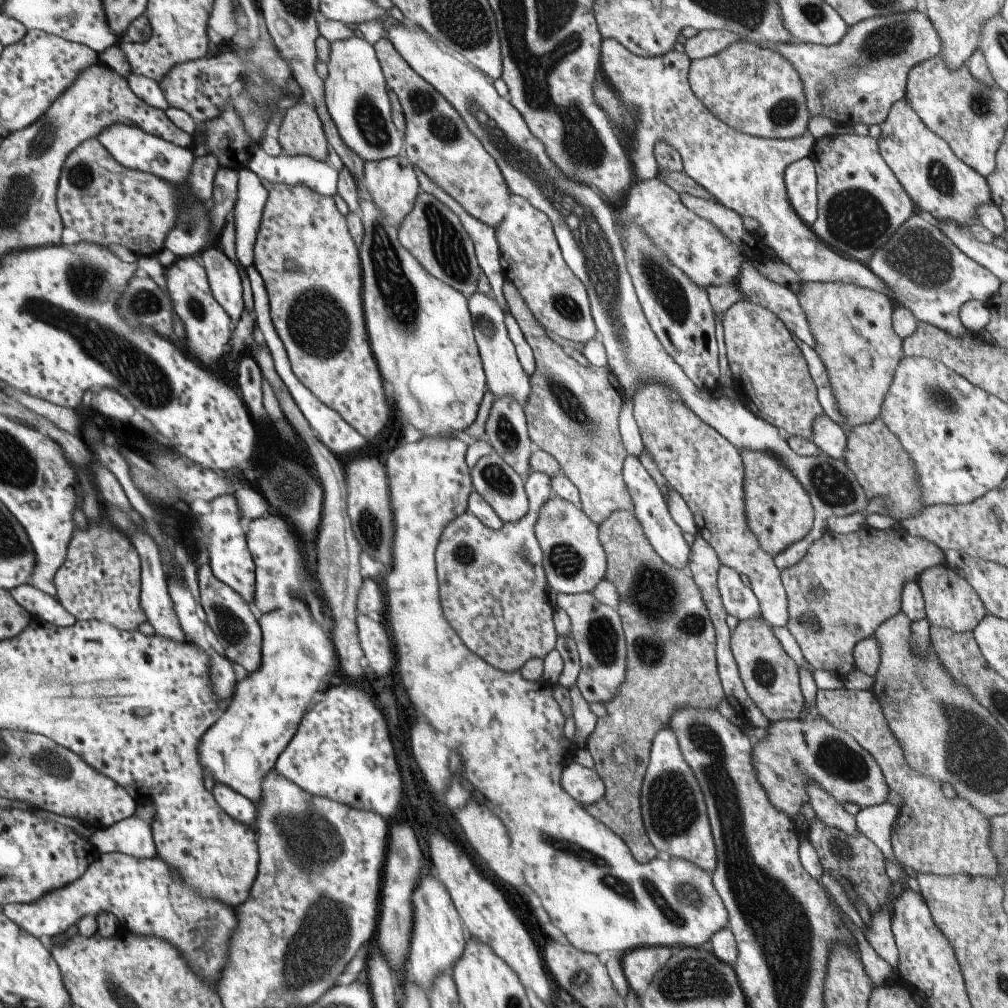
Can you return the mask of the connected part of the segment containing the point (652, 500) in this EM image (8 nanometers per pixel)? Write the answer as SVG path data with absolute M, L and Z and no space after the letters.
M626 455L625 460L622 462L621 474L632 502L631 514L637 519L643 534L653 547L653 550L667 564L673 565L678 569L686 568L689 546L681 535L682 531L671 519L669 513L667 513L664 498L653 478L649 476L649 473L638 460L628 455Z

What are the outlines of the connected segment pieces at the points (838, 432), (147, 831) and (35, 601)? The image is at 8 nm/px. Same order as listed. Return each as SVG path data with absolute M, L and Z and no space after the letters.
M819 415L811 421L810 441L818 448L819 453L842 460L846 436L841 427L827 415Z
M129 818L121 826L115 826L111 834L103 834L99 838L93 836L91 842L95 842L95 846L101 852L113 852L113 844L115 844L117 850L121 848L121 852L138 859L152 859L158 856L158 848L149 820L139 822L135 818Z
M31 582L10 591L32 618L39 618L43 622L50 622L60 627L70 627L78 621L57 597L39 590Z

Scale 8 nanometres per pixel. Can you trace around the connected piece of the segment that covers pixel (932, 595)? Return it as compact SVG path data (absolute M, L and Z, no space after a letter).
M943 566L940 569L925 569L919 574L917 584L924 602L924 613L931 625L945 627L956 633L972 630L979 624L979 621L986 615L985 607L979 600L977 593L949 567Z

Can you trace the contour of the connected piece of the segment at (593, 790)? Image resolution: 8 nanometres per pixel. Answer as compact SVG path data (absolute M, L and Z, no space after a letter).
M569 760L562 768L560 785L573 800L583 805L598 803L605 793L602 778L593 768L586 768Z

